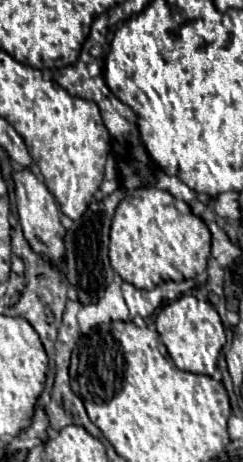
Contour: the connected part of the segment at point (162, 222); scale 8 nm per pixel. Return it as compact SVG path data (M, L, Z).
M145 186L119 202L111 224L109 260L113 270L135 288L153 290L167 280L183 282L195 278L205 272L209 252L209 228L191 212L189 204L173 198L169 192Z

